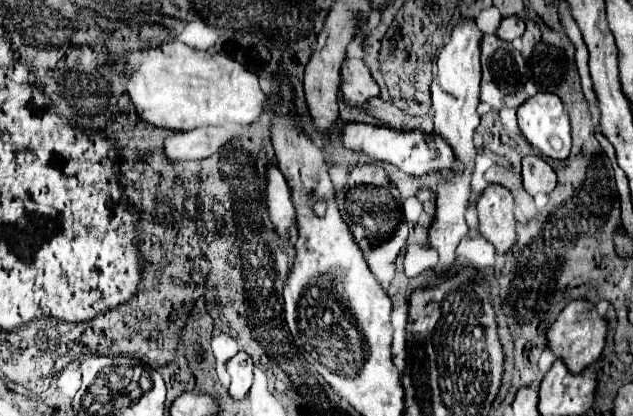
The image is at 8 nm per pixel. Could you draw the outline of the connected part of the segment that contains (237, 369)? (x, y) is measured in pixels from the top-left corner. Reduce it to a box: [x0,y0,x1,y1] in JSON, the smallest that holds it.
[226,351,252,399]

